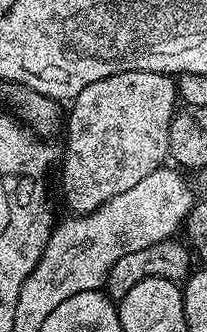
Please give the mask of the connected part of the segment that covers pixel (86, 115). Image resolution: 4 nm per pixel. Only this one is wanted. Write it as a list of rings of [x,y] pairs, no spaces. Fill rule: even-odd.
[[[123,71],[119,75],[99,79],[99,83],[91,83],[91,87],[83,87],[83,91],[72,98],[69,107],[67,124],[63,129],[65,149],[63,145],[63,160],[59,170],[61,169],[61,193],[65,196],[65,205],[70,214],[90,213],[103,207],[103,203],[115,199],[115,195],[123,195],[123,191],[135,187],[135,183],[147,179],[151,171],[166,164],[169,155],[167,131],[171,127],[173,114],[179,109],[177,83],[170,74]]]

